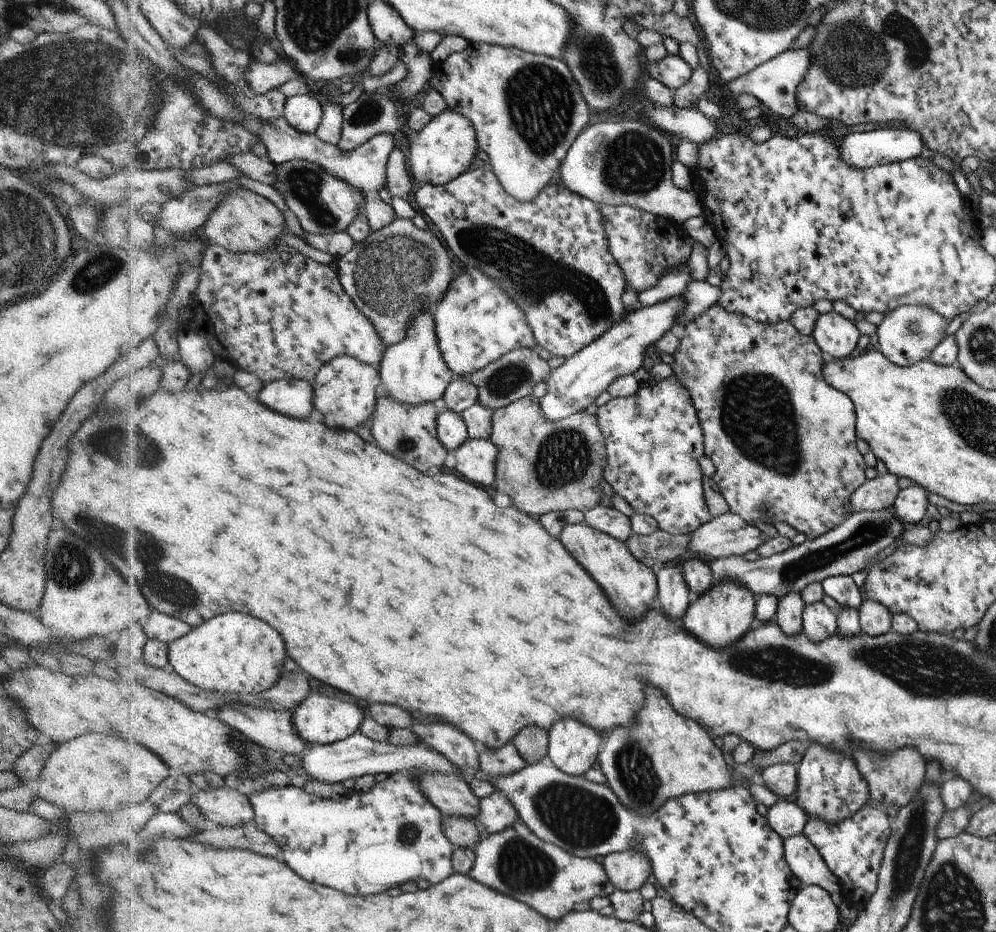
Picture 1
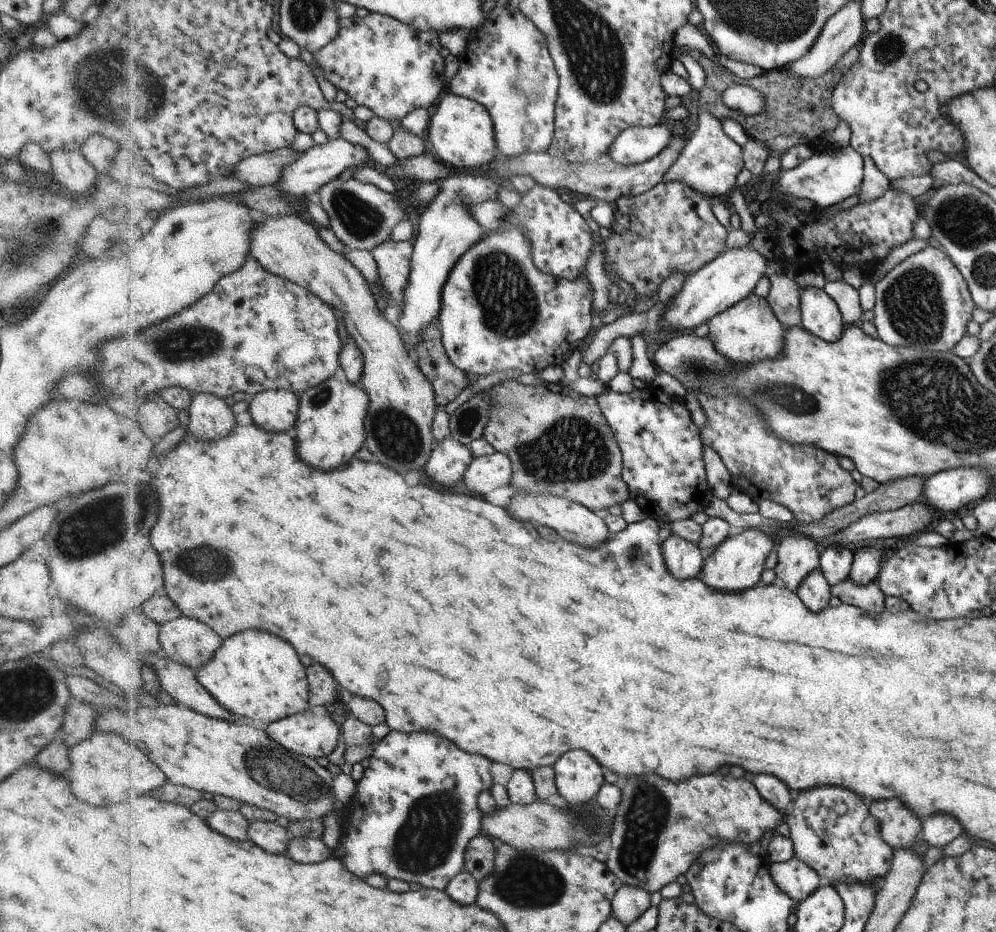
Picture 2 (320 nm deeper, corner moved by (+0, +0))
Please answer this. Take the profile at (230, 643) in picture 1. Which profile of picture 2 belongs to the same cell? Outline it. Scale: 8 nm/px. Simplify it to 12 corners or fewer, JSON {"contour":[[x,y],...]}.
{"contour":[[226,638],[199,680],[228,710],[274,723],[311,710],[296,648]]}

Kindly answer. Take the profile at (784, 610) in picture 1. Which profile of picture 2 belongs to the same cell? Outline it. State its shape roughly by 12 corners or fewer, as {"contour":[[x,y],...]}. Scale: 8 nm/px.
{"contour":[[781,537],[778,583],[797,593],[820,568],[821,544]]}

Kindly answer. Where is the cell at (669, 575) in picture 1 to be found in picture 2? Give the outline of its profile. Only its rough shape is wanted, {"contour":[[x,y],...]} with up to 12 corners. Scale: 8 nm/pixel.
{"contour":[[671,534],[661,545],[673,577],[701,575],[698,545]]}

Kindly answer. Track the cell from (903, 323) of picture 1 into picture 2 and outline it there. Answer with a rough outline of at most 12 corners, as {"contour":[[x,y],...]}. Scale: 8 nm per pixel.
{"contour":[[928,246],[875,285],[885,344],[949,352],[975,308],[949,254]]}

